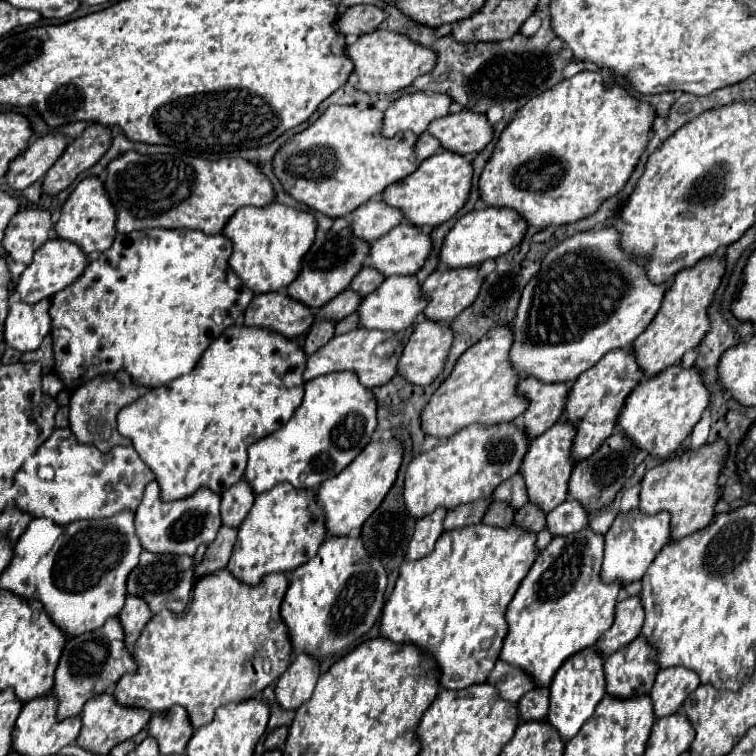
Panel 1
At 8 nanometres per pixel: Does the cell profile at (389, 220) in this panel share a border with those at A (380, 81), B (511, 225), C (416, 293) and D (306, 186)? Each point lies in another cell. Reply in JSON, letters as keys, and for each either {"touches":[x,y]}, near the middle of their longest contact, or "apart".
{"A":"apart","B":"apart","C":"apart","D":{"touches":[364,203]}}

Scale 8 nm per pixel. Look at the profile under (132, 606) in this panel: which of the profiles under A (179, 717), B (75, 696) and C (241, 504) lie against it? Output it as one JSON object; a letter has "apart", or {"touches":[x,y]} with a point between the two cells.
{"A":"apart","B":{"touches":[124,635]},"C":"apart"}

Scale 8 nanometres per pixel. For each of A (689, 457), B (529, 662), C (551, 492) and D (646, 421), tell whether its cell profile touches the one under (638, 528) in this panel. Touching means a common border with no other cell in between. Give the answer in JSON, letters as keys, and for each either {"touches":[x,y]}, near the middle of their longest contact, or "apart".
{"A":{"touches":[656,513]},"B":{"touches":[601,566]},"C":"apart","D":"apart"}

